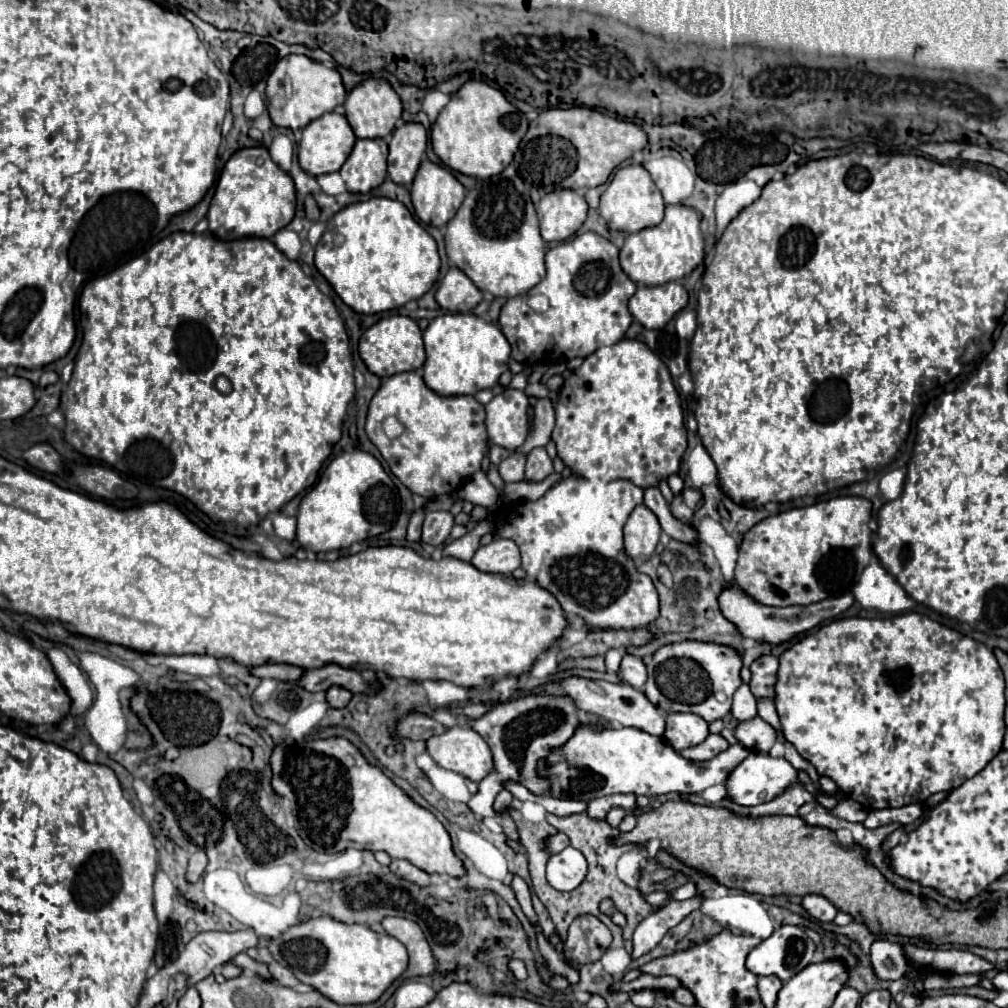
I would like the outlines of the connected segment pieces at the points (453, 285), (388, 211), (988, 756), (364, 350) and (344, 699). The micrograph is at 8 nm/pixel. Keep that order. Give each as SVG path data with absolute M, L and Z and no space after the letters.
M457 267L449 269L435 293L435 301L439 303L439 307L451 313L469 313L481 299L483 293Z
M371 197L357 201L335 213L327 221L327 231L315 247L315 267L333 285L335 293L357 313L375 315L403 307L407 301L423 297L439 277L439 253L435 239L415 221L409 209L393 199Z
M903 613L885 619L861 619L861 617L843 617L827 625L821 625L815 633L803 637L799 643L791 645L779 657L779 673L775 685L775 707L781 719L785 739L797 749L797 753L807 759L819 775L829 777L837 787L851 799L863 805L865 811L885 809L885 807L903 807L909 803L921 803L937 791L951 791L959 787L965 779L977 775L1003 747L1005 735L1005 697L1003 697L1003 673L991 649L983 643L957 633L937 621L931 621L919 613Z
M401 315L385 317L361 335L359 355L361 355L363 363L367 365L367 369L381 379L389 379L397 373L405 373L405 371L417 371L425 363L421 329L417 327L417 323L411 317L401 317Z
M329 687L329 691L327 691L327 703L337 709L345 707L351 701L351 697L353 697L353 693L343 687Z

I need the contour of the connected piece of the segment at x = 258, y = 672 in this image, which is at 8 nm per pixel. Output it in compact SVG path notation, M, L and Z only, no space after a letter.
M267 663L251 669L251 675L259 679L277 679L277 681L297 681L303 675L301 667L295 665L281 665L281 663Z

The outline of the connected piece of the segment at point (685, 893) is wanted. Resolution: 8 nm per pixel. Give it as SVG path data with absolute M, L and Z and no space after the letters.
M685 883L685 885L683 885L683 887L679 887L677 891L671 891L671 893L669 893L669 897L671 897L671 899L675 899L675 901L691 899L691 897L695 897L695 885L693 885L693 883Z

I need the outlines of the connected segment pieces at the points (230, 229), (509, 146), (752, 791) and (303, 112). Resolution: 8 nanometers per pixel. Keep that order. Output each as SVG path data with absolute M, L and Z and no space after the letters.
M265 147L237 151L223 167L207 213L209 233L217 239L265 237L271 239L295 215L295 185L289 173L281 171Z
M467 81L431 125L431 145L449 169L469 177L487 179L489 175L499 175L513 161L513 153L525 131L525 115L517 111L501 91L483 81Z
M749 753L749 757L731 771L727 779L727 797L737 805L753 807L763 801L771 801L773 797L777 797L781 791L785 791L793 783L797 783L797 771L783 757Z
M287 55L281 59L267 79L267 111L277 127L303 129L313 119L331 113L345 101L345 87L337 69L307 59L305 55Z

